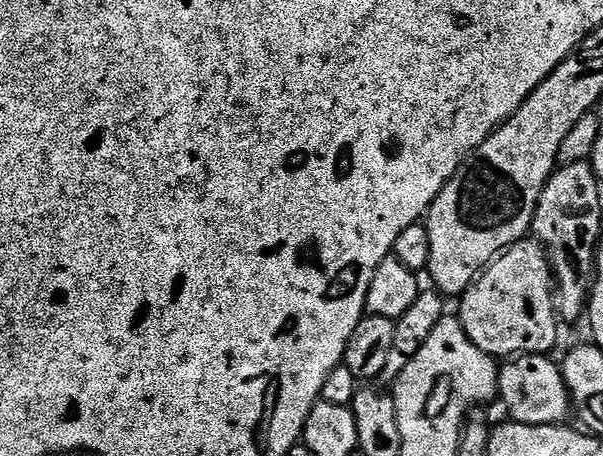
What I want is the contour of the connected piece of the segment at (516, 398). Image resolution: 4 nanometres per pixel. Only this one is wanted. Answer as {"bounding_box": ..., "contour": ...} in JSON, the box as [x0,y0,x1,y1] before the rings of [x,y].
{"bounding_box":[497,354,571,424],"contour":[[[545,354],[536,356],[518,355],[508,362],[502,363],[497,377],[500,403],[505,403],[505,408],[510,412],[512,419],[519,424],[565,424],[571,416],[571,401],[569,391],[565,385],[565,373],[557,364]]]}

